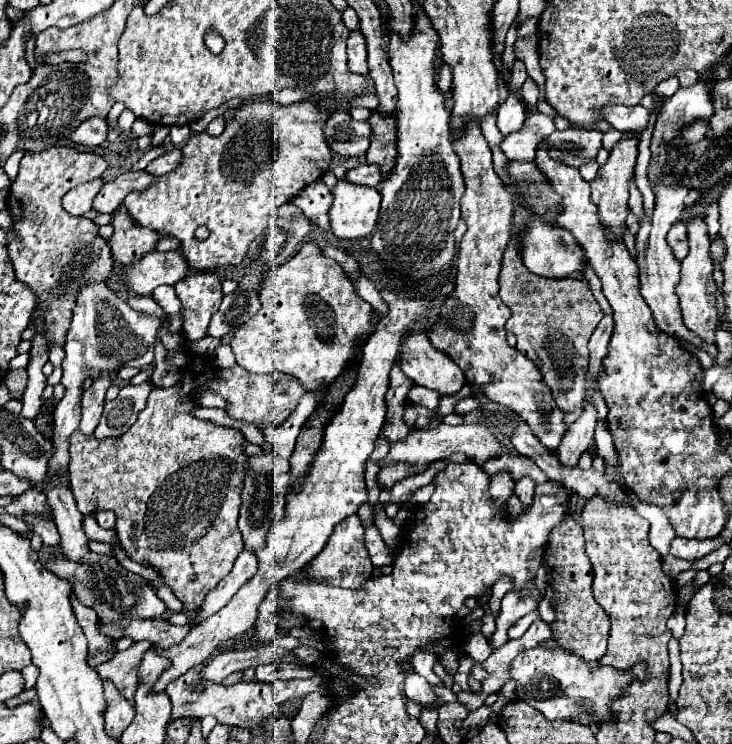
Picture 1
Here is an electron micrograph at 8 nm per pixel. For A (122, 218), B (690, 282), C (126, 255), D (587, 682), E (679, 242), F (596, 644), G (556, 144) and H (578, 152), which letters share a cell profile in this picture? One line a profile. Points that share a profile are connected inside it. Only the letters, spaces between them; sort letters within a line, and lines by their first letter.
A C
B
D
E
F
G H

